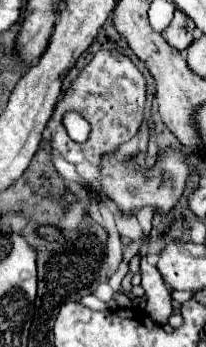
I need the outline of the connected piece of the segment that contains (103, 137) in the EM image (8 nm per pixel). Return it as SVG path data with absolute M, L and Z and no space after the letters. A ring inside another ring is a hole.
M101 50L79 74L73 86L61 94L53 118L47 124L47 128L51 130L51 144L71 164L79 164L83 160L99 164L103 156L115 152L121 144L129 142L137 134L139 124L143 120L143 106L145 106L145 78L137 70L137 66L117 50ZM69 110L79 112L91 124L91 136L85 144L77 144L67 136L63 116Z

